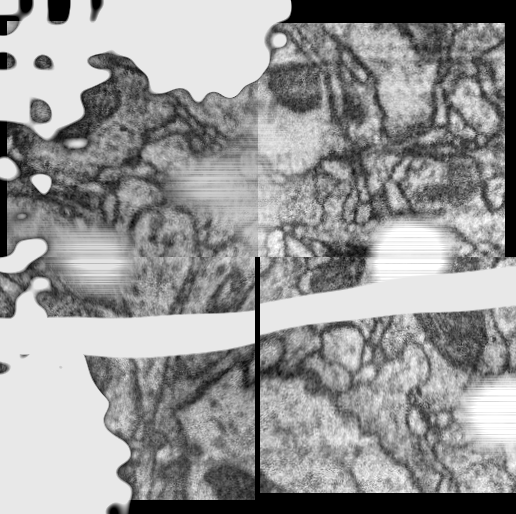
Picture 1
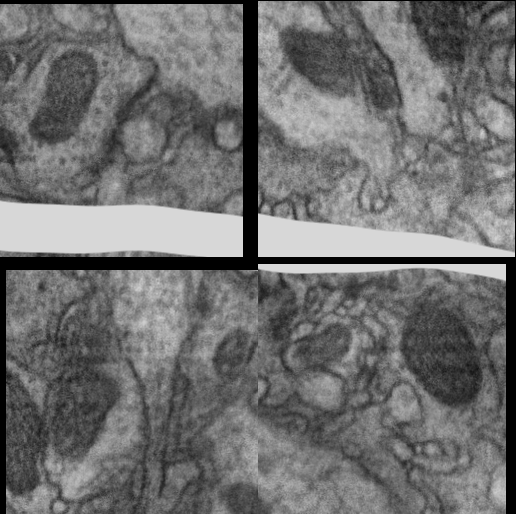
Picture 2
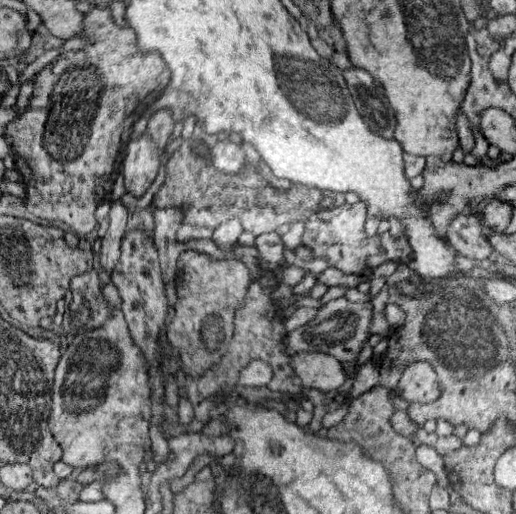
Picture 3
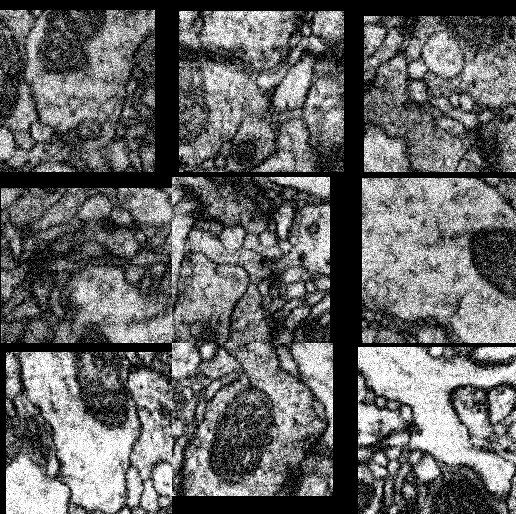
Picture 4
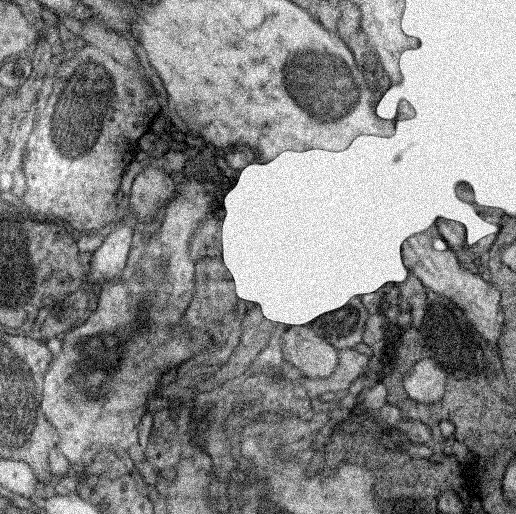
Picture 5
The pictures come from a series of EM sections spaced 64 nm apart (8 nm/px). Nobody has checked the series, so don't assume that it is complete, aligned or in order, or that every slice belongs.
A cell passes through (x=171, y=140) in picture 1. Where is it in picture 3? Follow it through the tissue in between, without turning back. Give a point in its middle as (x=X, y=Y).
(x=141, y=164)

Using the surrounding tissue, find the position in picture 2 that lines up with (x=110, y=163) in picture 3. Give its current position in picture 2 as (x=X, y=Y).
(x=107, y=142)

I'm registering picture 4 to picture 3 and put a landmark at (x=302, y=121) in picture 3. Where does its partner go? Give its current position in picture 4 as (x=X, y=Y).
(x=497, y=293)

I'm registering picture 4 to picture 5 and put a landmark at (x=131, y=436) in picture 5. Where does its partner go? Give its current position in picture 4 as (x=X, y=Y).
(x=114, y=102)

